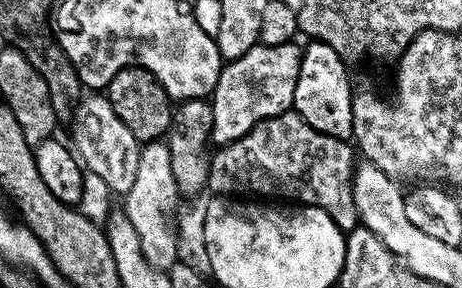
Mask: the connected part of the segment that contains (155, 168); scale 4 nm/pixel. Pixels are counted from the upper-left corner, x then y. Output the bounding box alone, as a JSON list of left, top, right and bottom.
[124,140,180,272]

